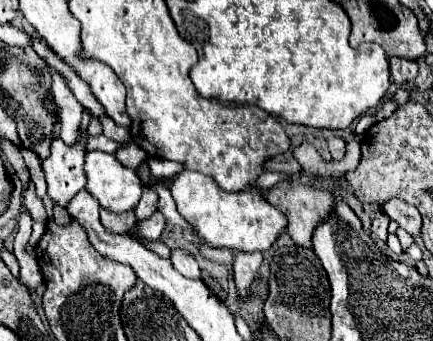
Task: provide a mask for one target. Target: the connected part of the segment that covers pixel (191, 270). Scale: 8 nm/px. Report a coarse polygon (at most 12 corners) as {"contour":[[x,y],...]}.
{"contour":[[176,250],[170,260],[186,278],[200,278],[198,262],[188,252]]}

